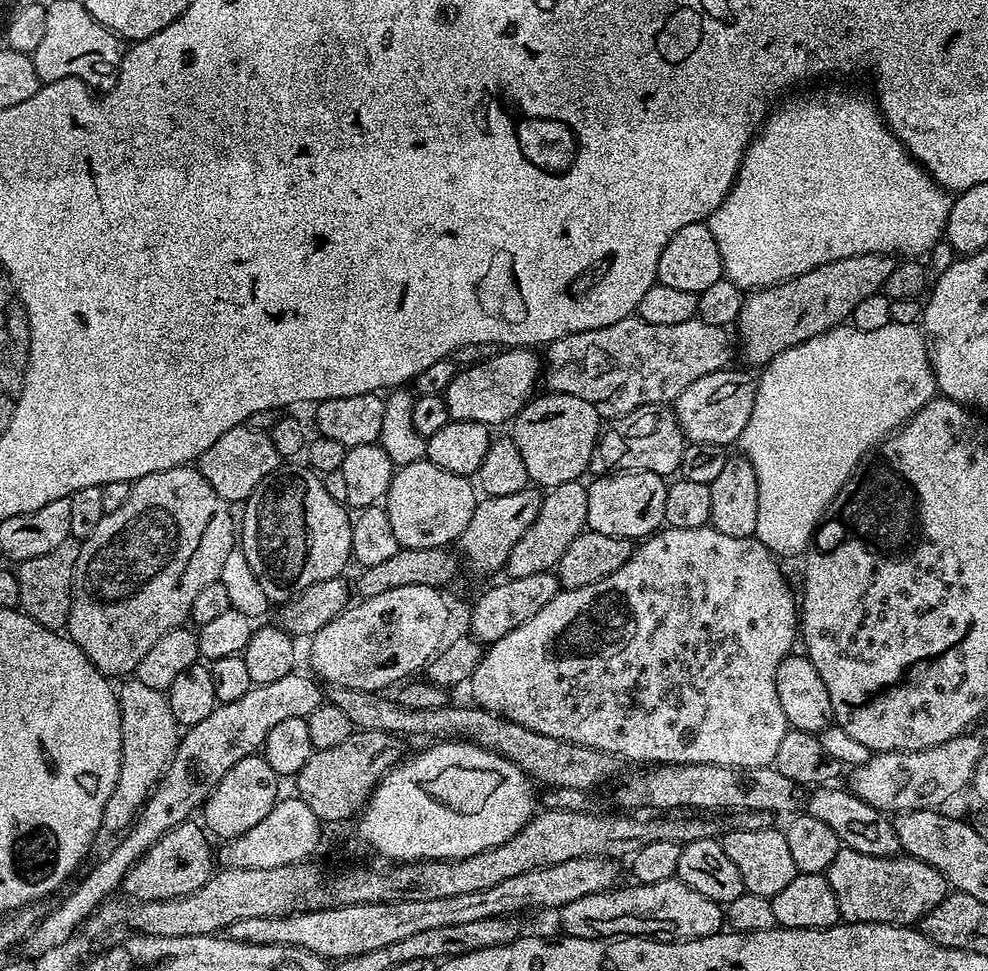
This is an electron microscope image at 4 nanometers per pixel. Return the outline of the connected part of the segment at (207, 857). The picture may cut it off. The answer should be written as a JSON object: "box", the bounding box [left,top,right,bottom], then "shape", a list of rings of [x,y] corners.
{"box":[122,822,214,900],"shape":[[[185,822],[174,826],[126,874],[122,885],[125,897],[133,900],[169,900],[198,890],[214,875],[214,848],[208,845],[210,836],[199,823]]]}

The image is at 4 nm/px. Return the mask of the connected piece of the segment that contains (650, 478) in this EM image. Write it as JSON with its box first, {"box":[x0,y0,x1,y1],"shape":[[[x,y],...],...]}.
{"box":[587,472,668,541],"shape":[[[617,472],[596,476],[588,490],[587,527],[598,534],[623,536],[635,541],[647,538],[664,524],[668,484],[665,477],[653,472]]]}

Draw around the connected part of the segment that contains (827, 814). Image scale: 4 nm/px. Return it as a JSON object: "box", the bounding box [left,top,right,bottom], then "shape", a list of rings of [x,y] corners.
{"box":[806,786,900,856],"shape":[[[816,786],[806,796],[807,815],[818,818],[825,826],[830,826],[834,834],[838,834],[841,845],[850,850],[858,850],[858,854],[871,856],[895,856],[900,852],[900,839],[896,833],[895,823],[885,813],[874,806],[862,802],[847,787],[841,786]]]}

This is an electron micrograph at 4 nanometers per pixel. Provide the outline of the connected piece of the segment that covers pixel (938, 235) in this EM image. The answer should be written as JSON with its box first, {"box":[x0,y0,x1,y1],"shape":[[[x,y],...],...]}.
{"box":[706,88,953,290],"shape":[[[828,88],[825,92],[804,92],[801,96],[791,96],[784,98],[789,100],[781,99],[764,117],[764,123],[753,135],[752,143],[744,152],[732,189],[723,202],[708,215],[706,223],[710,234],[714,234],[714,242],[718,242],[718,254],[722,258],[727,280],[734,282],[734,286],[741,290],[769,288],[783,280],[793,280],[798,274],[806,274],[823,264],[838,262],[838,258],[854,258],[858,254],[875,252],[895,254],[900,258],[920,258],[923,252],[930,251],[939,240],[941,243],[944,227],[950,218],[953,197],[920,167],[920,163],[909,154],[904,143],[888,129],[877,101],[869,93],[868,97],[864,92],[851,92],[848,88]]]}

